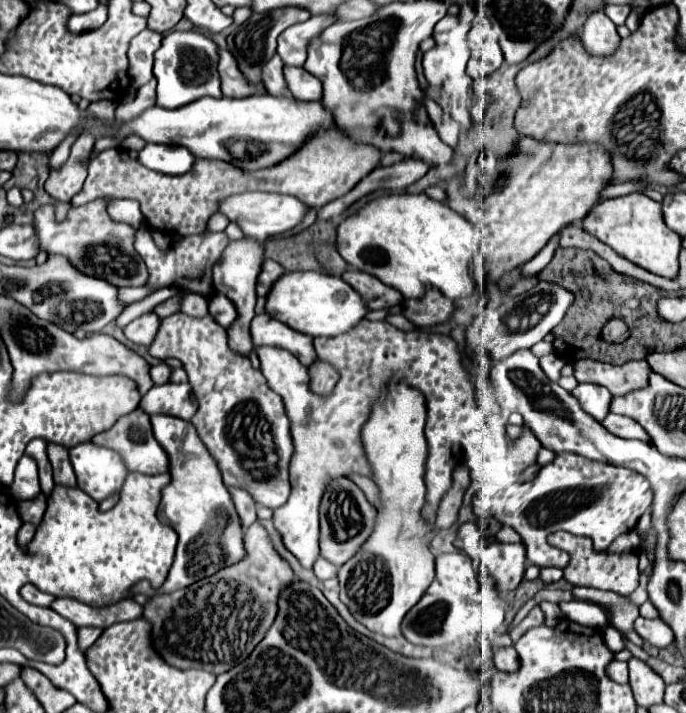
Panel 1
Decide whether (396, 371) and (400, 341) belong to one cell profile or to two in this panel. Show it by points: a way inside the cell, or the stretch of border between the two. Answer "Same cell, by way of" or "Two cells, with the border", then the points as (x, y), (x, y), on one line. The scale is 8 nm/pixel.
Same cell, by way of (397, 362)

